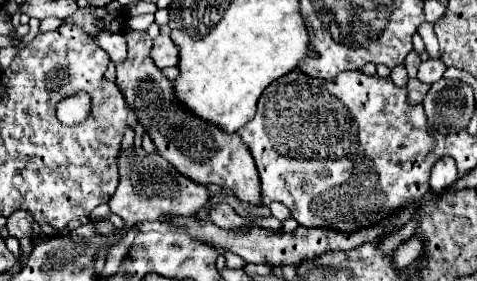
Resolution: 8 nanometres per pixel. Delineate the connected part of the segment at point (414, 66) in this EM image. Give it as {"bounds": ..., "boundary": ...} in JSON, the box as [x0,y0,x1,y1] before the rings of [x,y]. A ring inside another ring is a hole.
{"bounds":[404,51,420,79],"boundary":[[[412,51],[412,53],[406,57],[404,67],[408,69],[408,77],[410,77],[410,79],[416,79],[416,73],[418,73],[418,67],[420,67],[420,57],[416,55],[416,51]]]}

